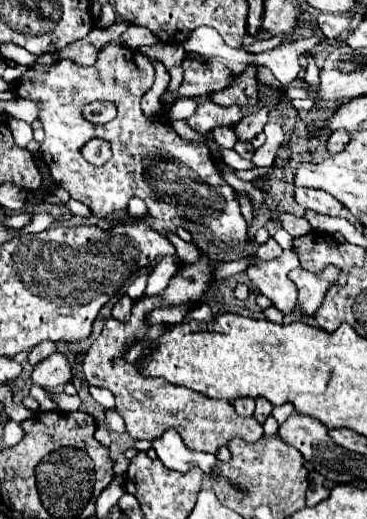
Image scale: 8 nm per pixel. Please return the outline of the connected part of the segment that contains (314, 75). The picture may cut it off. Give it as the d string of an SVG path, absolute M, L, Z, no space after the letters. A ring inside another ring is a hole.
M305 53L304 57L308 60L308 67L305 73L305 81L311 86L312 88L317 88L319 85L319 69L315 65L315 59L313 55L309 53Z

